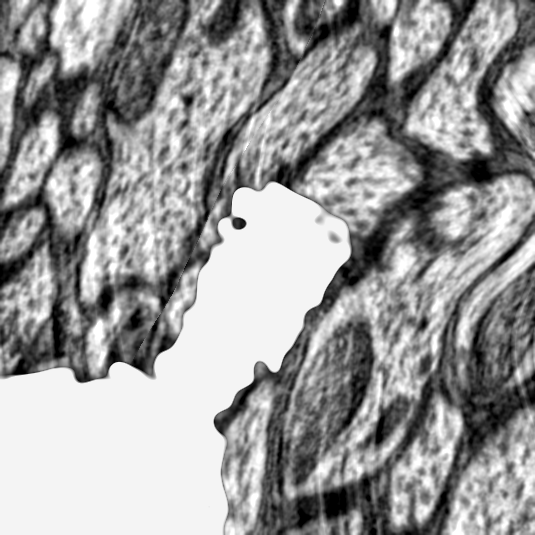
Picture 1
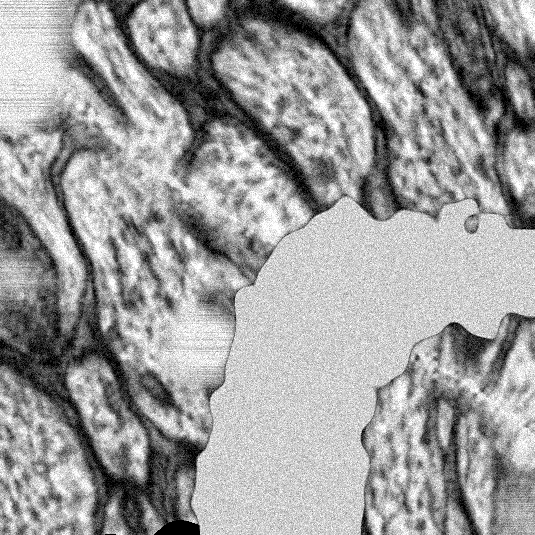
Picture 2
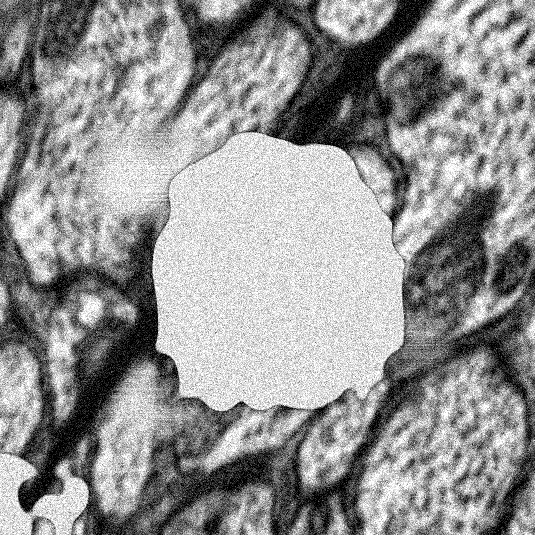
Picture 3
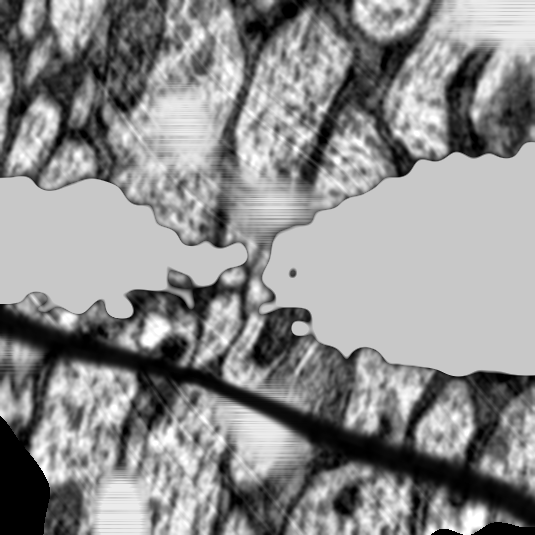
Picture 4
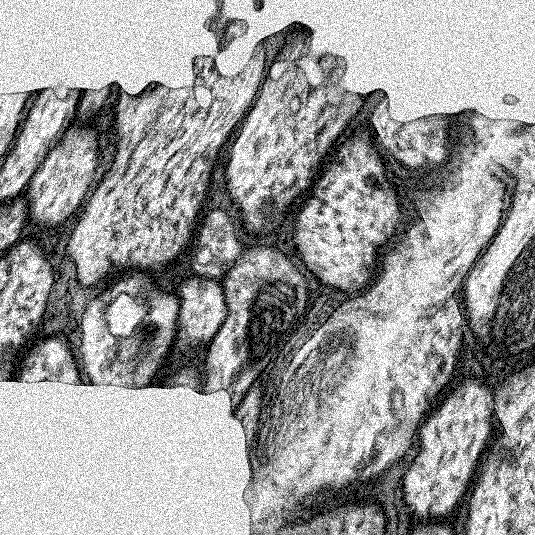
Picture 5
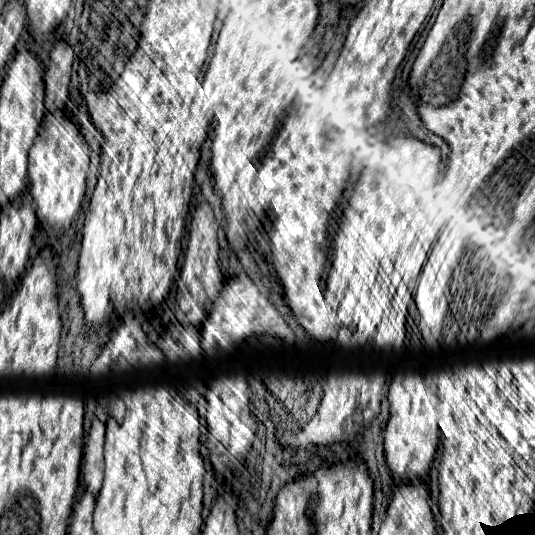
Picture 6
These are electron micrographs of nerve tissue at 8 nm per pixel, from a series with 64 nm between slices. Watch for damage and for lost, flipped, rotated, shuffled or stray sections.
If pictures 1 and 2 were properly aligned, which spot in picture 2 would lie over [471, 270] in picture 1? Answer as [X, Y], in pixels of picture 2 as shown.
[95, 243]

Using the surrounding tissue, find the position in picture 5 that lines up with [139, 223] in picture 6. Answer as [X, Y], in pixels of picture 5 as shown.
[141, 215]

